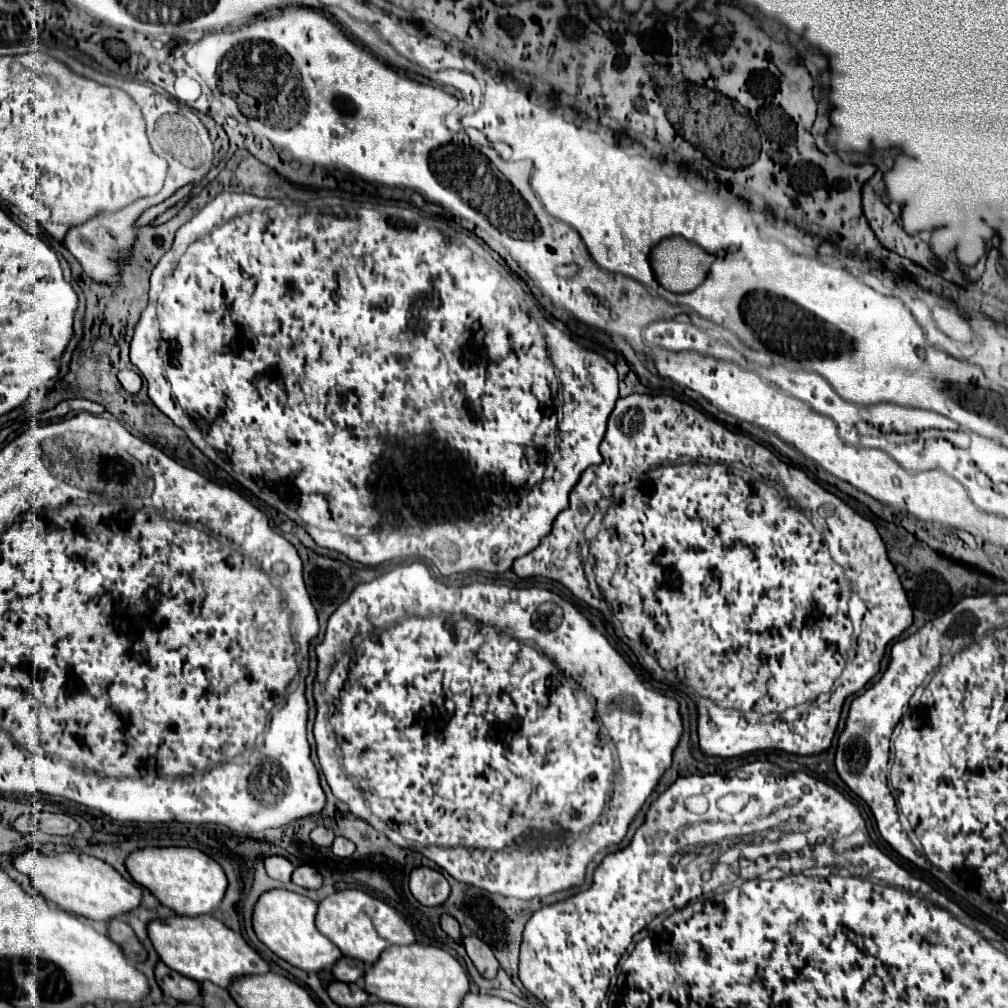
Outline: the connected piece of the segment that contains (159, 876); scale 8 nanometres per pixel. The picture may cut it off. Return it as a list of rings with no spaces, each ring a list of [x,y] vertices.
[[[146,847],[134,851],[126,859],[126,867],[136,883],[150,889],[160,903],[174,909],[178,915],[212,915],[220,907],[228,889],[226,873],[218,861],[192,847]]]

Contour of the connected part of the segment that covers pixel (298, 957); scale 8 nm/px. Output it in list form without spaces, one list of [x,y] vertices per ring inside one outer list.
[[[272,889],[258,899],[252,915],[252,925],[258,939],[278,957],[282,957],[284,961],[288,961],[298,969],[318,973],[322,969],[334,967],[342,959],[342,953],[336,945],[332,945],[332,941],[328,941],[318,931],[316,911],[318,911],[318,903],[312,901],[310,897],[286,889]]]

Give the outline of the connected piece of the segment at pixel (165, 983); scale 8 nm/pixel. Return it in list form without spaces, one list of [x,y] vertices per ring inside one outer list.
[[[158,963],[158,965],[156,965],[156,981],[158,981],[158,985],[162,987],[164,995],[166,995],[168,999],[176,999],[178,1003],[192,1003],[192,1001],[200,995],[200,983],[196,983],[196,981],[192,981],[192,979],[186,979],[184,975],[168,969],[164,963]]]

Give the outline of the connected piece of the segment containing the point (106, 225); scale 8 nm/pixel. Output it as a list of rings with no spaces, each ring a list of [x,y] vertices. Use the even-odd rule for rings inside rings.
[[[166,183],[162,187],[162,191],[158,195],[154,195],[154,197],[140,197],[134,203],[130,203],[130,205],[126,205],[126,207],[114,211],[114,213],[112,211],[108,211],[108,213],[100,211],[98,215],[90,217],[86,223],[70,227],[68,233],[64,235],[64,247],[82,263],[84,271],[92,279],[102,281],[102,283],[116,283],[118,281],[118,263],[116,263],[116,259],[120,257],[120,251],[126,253],[130,249],[132,241],[134,241],[134,221],[136,221],[136,217],[144,209],[148,209],[152,205],[158,205],[160,201],[168,199],[176,189],[178,189],[176,185]]]

